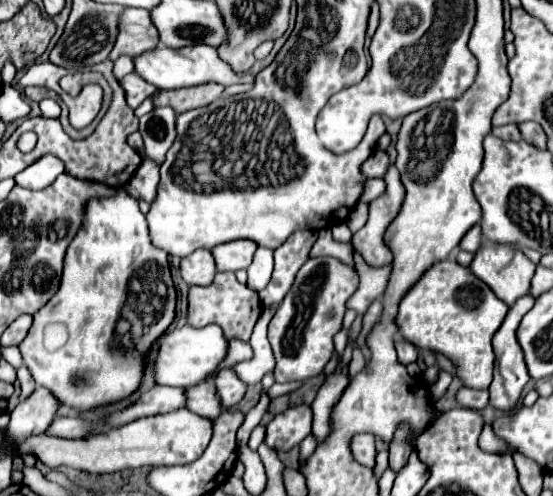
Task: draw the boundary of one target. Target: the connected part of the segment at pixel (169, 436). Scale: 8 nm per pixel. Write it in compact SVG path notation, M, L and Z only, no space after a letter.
M176 409L152 417L136 419L124 427L110 429L108 433L90 435L86 439L62 439L48 433L30 435L16 447L16 457L34 455L46 467L70 467L86 473L116 473L138 467L160 467L160 465L186 465L196 461L212 439L212 421L192 411Z

